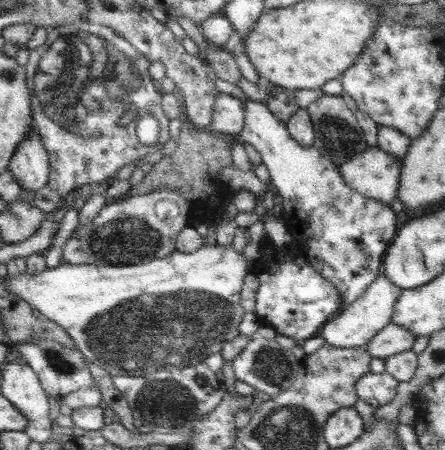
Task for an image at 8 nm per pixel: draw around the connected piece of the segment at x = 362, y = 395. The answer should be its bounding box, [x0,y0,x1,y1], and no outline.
[354,371,398,407]

